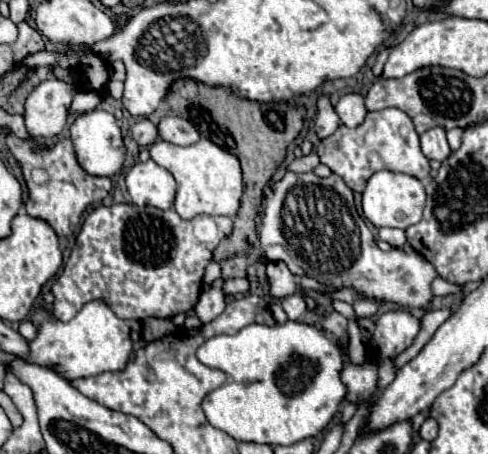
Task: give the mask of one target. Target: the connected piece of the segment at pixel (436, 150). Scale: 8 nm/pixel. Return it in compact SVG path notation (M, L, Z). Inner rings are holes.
M435 127L435 129L425 131L421 135L421 151L427 159L445 161L451 155L451 149L447 145L447 137L445 137L445 129Z

